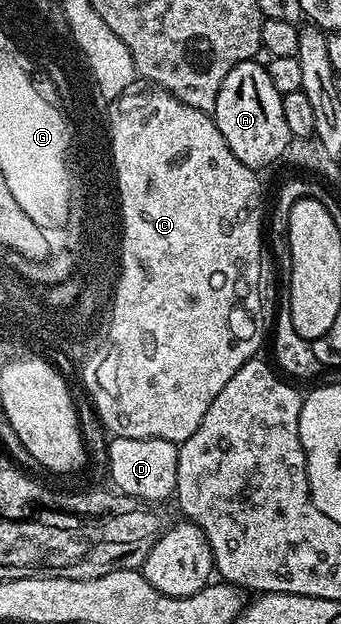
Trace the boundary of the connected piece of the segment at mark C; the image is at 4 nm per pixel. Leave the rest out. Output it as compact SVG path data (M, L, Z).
M141 79L128 85L115 97L107 112L110 137L116 141L117 168L120 169L120 189L125 205L125 281L121 283L117 299L113 352L91 369L83 388L101 424L113 437L167 439L180 443L195 435L195 427L203 423L203 415L207 415L207 407L215 403L215 395L227 387L231 375L235 375L243 363L258 356L257 348L267 337L265 313L261 310L261 181L257 178L260 176L235 159L231 147L227 147L227 139L223 139L210 114L183 103L174 93L154 85L152 81Z

